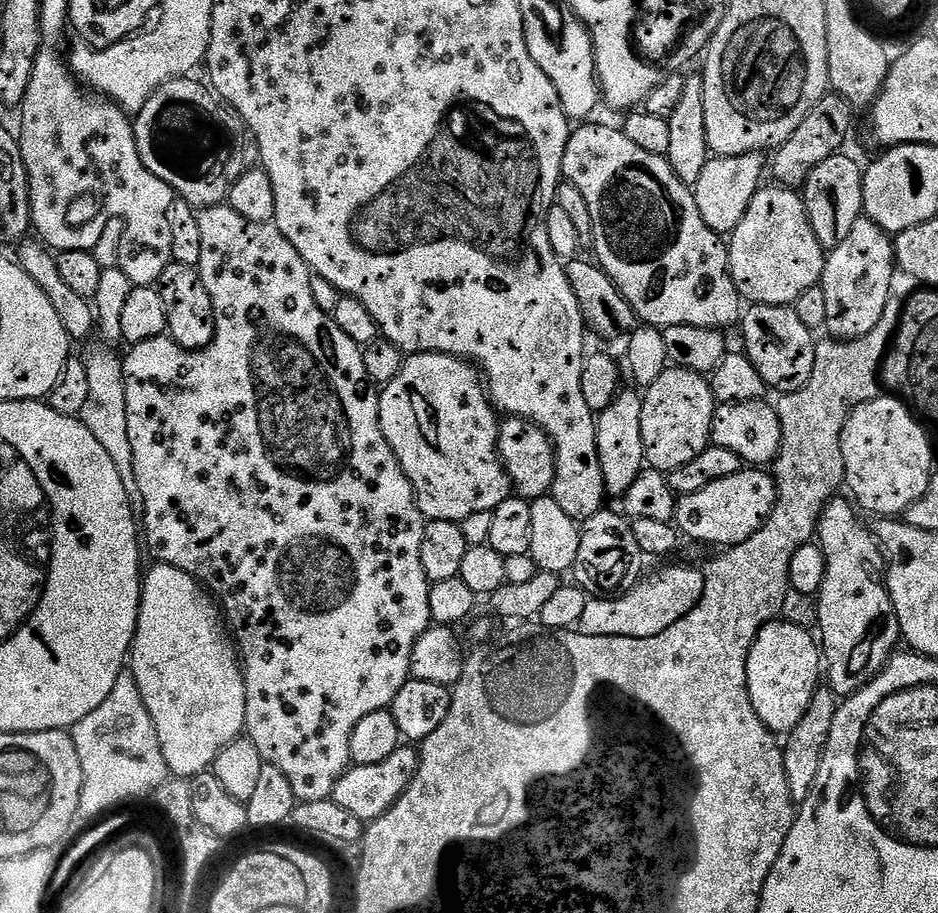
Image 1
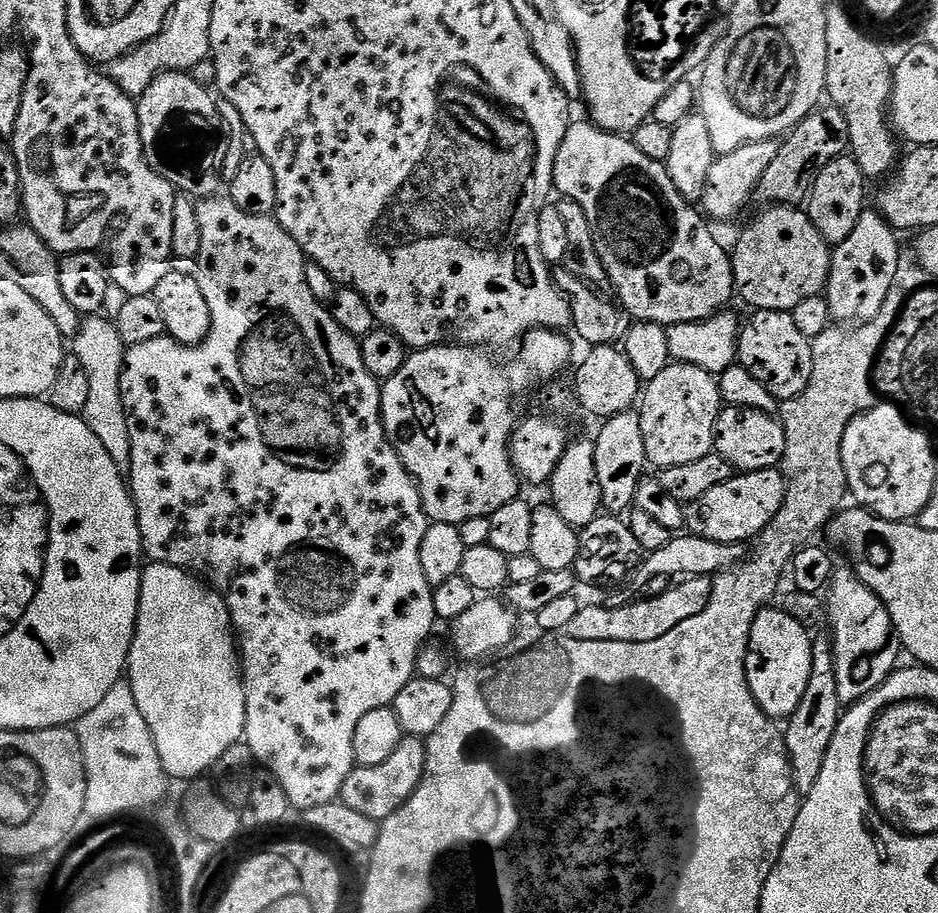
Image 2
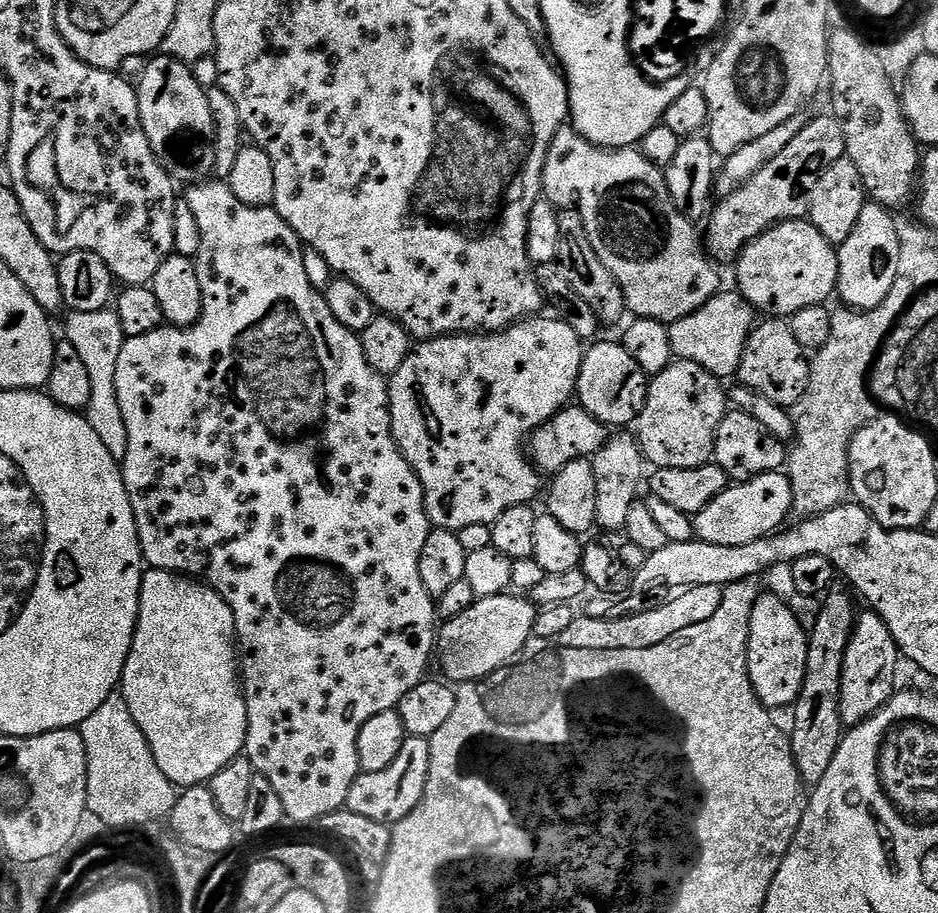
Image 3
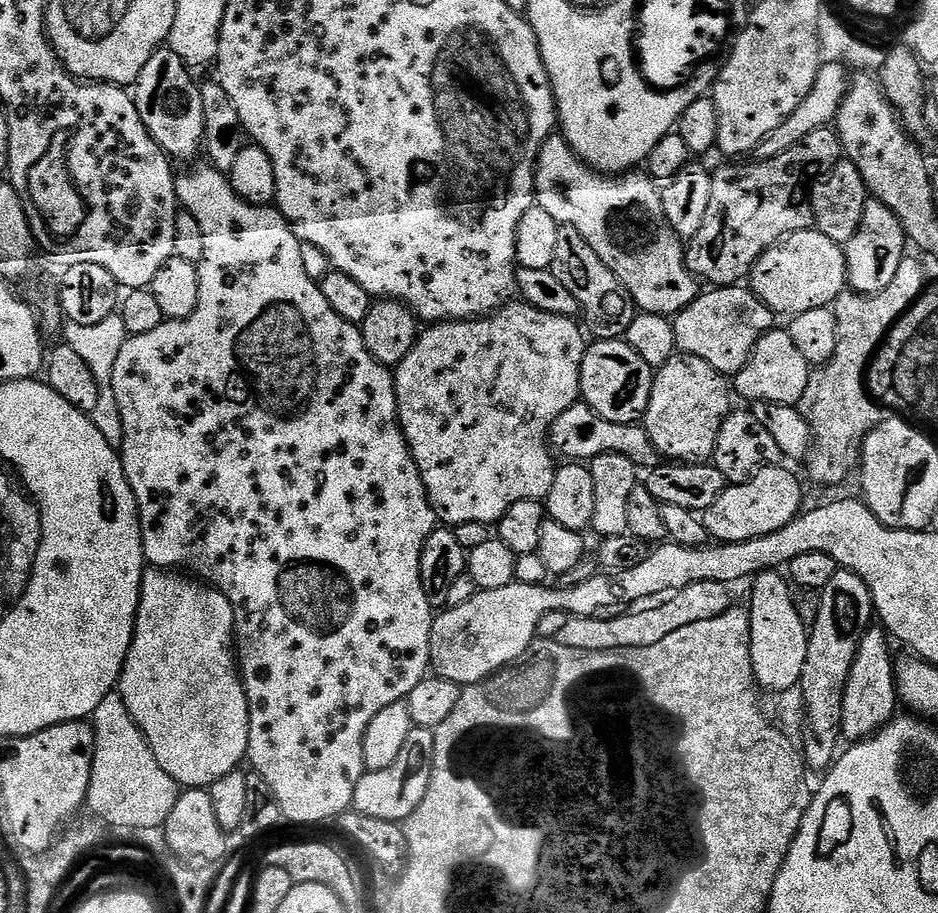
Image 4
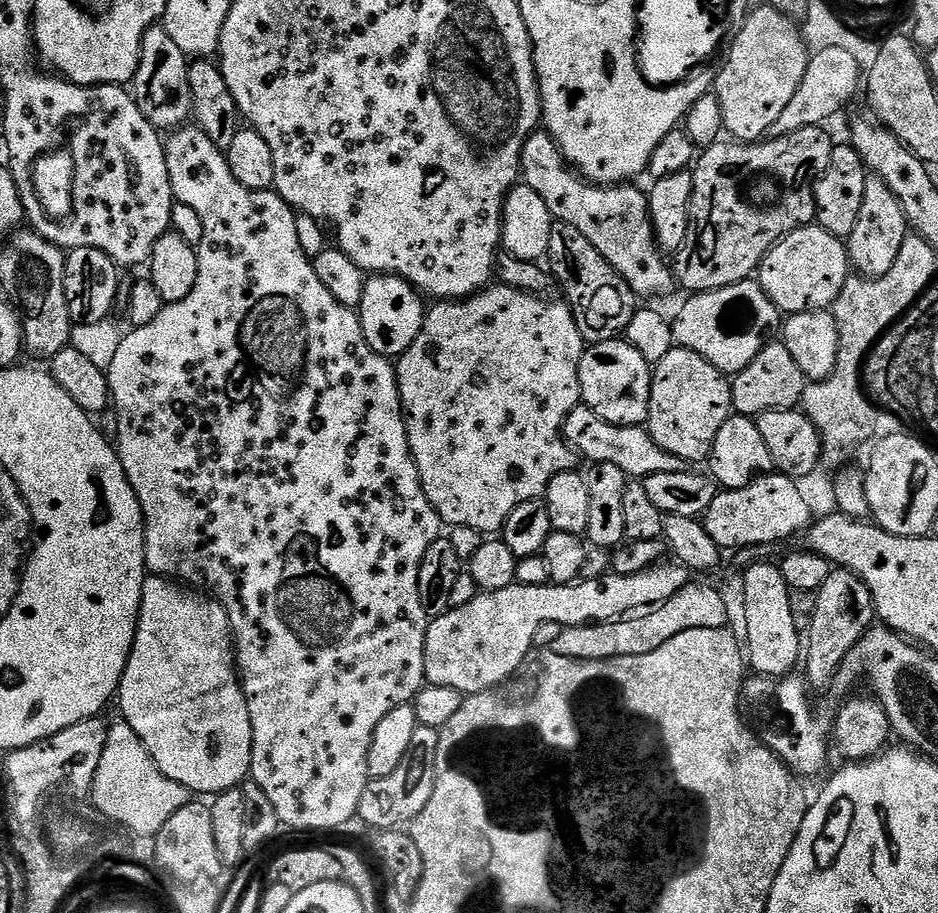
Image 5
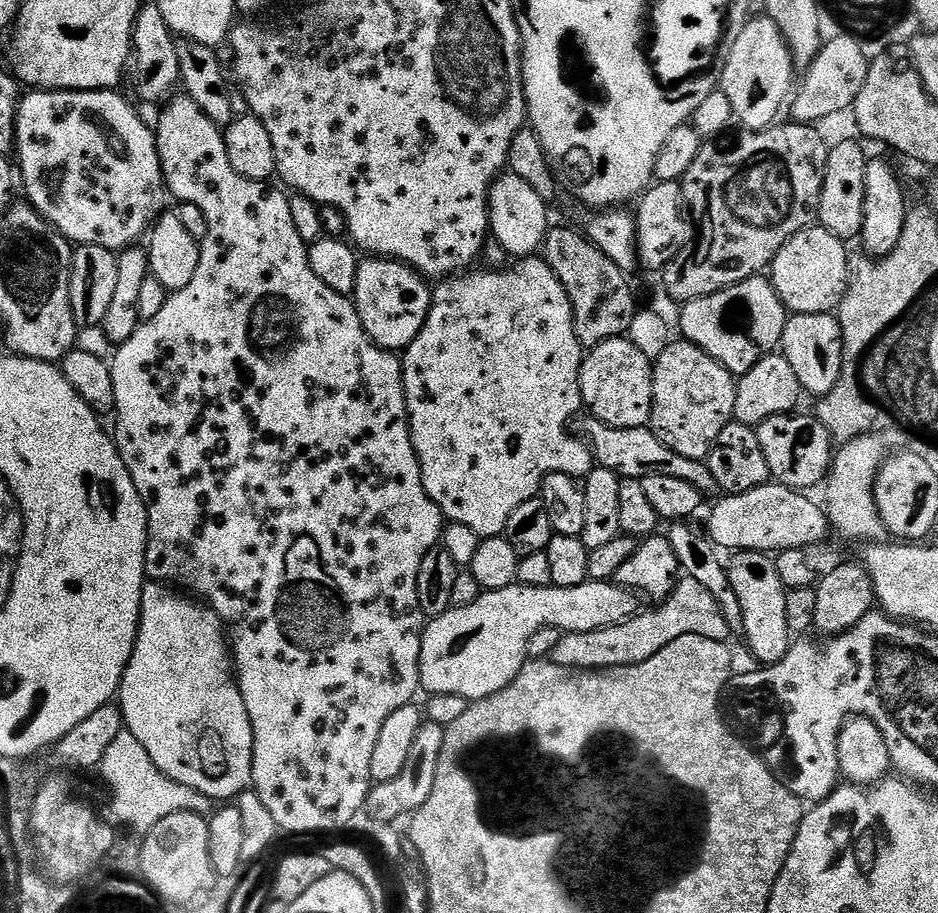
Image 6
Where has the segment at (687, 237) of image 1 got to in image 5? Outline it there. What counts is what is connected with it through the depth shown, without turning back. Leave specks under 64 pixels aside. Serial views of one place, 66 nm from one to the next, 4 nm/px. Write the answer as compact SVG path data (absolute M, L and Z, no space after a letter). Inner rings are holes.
M537 130L529 134L524 146L522 148L522 158L520 159L520 175L523 183L530 186L530 190L534 190L534 194L538 194L538 198L542 198L542 202L546 202L546 206L550 210L550 214L561 224L569 224L575 226L581 234L586 234L586 238L590 241L590 246L594 246L594 250L598 250L598 254L602 254L602 258L606 258L606 262L610 262L610 266L614 266L614 270L623 280L626 281L631 287L633 292L636 293L637 297L644 298L644 296L664 296L671 288L674 288L674 272L666 261L665 253L661 252L659 244L656 242L656 231L652 225L652 215L648 209L648 197L642 191L632 188L631 183L625 182L619 186L601 186L598 184L591 183L584 179L583 176L577 174L570 167L567 160L560 153L560 148L554 142L554 138L546 130Z

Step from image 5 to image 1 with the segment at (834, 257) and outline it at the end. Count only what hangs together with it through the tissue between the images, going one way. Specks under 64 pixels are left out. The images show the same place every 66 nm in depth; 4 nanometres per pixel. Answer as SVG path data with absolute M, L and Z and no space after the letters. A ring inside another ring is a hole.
M762 186L756 191L746 210L746 218L730 233L726 244L728 268L745 301L792 306L798 297L819 285L826 250L810 226L803 195L790 188L775 187Z

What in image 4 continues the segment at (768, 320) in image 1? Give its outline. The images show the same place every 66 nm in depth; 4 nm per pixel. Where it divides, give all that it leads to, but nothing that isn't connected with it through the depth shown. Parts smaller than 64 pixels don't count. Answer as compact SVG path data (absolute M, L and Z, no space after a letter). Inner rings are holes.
M773 330L765 334L754 346L746 366L734 377L734 392L737 397L748 400L752 404L790 404L796 406L806 391L810 365L798 346L794 346L794 338L790 338L787 330Z

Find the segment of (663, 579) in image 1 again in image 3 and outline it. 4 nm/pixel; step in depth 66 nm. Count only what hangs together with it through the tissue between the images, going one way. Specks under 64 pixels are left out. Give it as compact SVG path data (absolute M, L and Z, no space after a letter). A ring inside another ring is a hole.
M694 586L683 589L679 594L673 595L669 604L661 608L652 608L649 612L636 612L633 616L620 616L617 620L607 620L604 616L577 615L562 630L559 638L561 648L570 650L638 650L649 648L674 634L687 628L696 628L698 622L706 622L714 618L718 606L722 606L724 588L718 586Z

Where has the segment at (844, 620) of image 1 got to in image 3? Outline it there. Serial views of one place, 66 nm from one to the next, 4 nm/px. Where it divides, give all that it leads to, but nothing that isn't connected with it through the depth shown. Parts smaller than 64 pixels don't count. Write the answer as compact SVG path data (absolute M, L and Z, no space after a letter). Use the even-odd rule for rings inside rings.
M864 610L856 617L856 627L846 646L846 658L842 662L842 686L840 690L840 723L845 729L855 728L883 708L885 702L897 691L896 660L901 659L886 622L877 612Z

